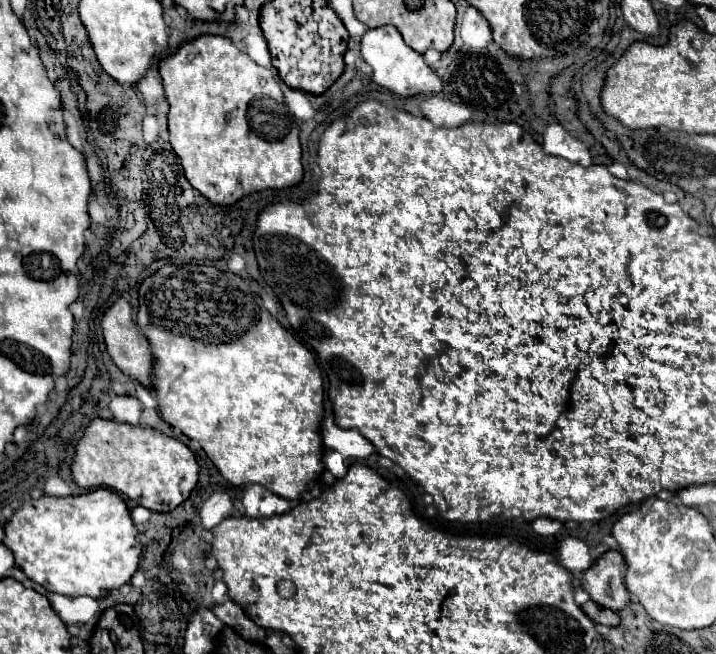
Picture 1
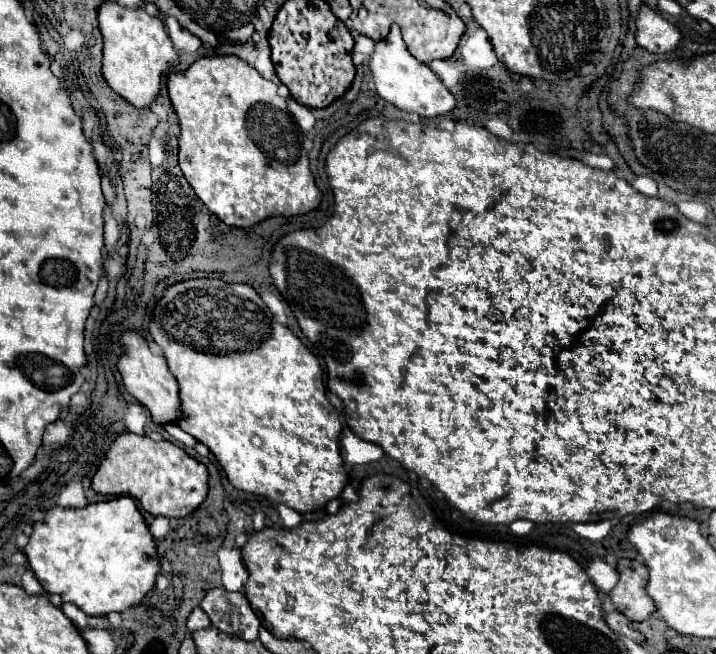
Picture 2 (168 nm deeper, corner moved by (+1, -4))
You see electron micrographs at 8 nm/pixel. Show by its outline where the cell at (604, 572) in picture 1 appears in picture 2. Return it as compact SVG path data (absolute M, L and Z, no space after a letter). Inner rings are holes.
M620 559L618 573L620 581L610 591L610 597L620 607L620 613L636 623L650 619L656 613L656 607L646 591L648 567L634 559Z

